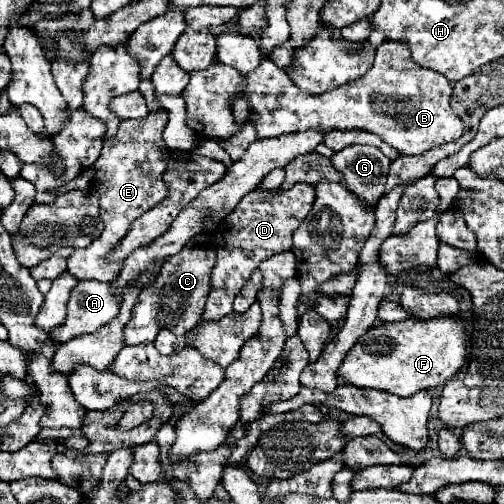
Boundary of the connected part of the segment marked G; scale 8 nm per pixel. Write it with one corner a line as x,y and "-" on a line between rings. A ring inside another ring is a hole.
350,145
332,155
334,167
344,175
348,191
368,205
376,205
384,195
390,159
370,145

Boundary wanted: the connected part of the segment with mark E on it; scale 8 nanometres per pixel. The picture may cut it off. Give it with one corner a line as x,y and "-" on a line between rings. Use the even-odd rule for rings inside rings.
150,113
144,119
124,119
114,137
104,141
102,153
94,167
98,169
94,177
94,189
100,195
102,221
104,231
94,245
86,249
76,249
68,261
68,273
74,273
78,279
98,279
98,281
114,281
122,269
122,265
108,263
108,251
126,235
132,221
152,209
156,203
166,197
166,185
162,181
162,173
166,169
166,159
170,157
170,149
162,141
162,131
166,127
168,113

